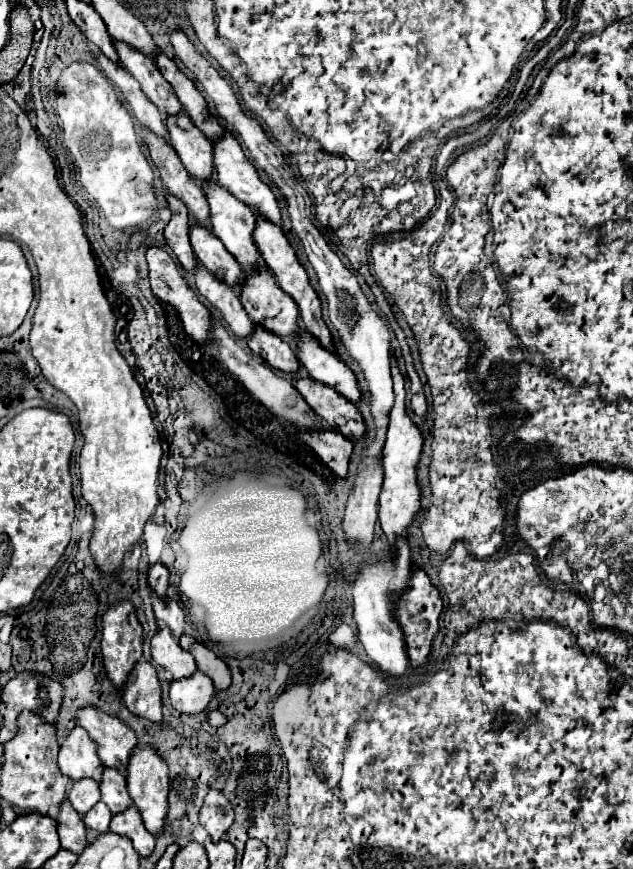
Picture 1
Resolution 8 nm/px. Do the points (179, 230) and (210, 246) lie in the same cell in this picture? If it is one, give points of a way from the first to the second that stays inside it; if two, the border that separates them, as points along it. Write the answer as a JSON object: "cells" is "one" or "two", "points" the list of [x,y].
{"cells":"two","points":[[191,220],[189,238],[198,264]]}

